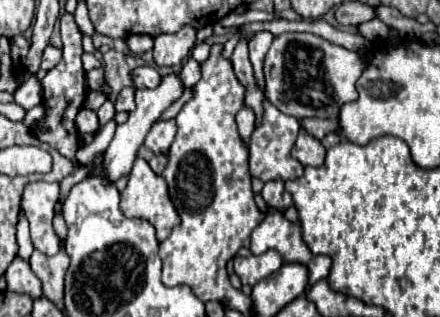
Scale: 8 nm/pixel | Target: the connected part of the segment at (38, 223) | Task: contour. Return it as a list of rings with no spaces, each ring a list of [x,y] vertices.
[[[30,182],[22,194],[22,208],[30,220],[32,244],[46,256],[54,256],[58,246],[58,236],[52,230],[54,206],[58,202],[58,182]]]

